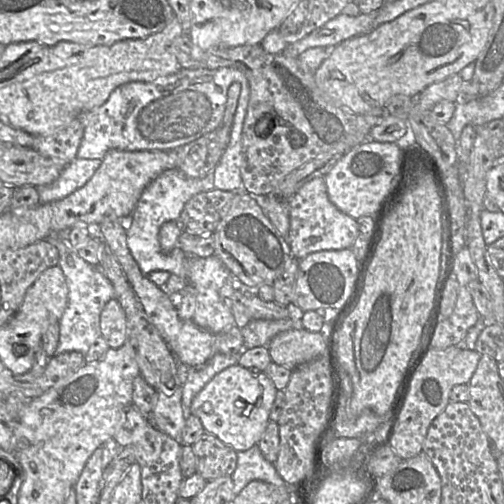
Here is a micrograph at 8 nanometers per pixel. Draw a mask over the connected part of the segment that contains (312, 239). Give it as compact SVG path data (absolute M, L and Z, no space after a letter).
M324 177L306 182L288 199L290 230L286 237L292 256L303 259L310 253L350 249L360 236L357 220L341 212L329 199Z

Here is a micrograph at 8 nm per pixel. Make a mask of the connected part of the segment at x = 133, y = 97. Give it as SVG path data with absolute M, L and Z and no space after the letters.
M233 67L181 68L175 74L153 82L128 82L117 87L103 105L82 112L78 116L84 127L84 135L77 157L102 160L111 149L175 152L177 148L213 132L222 124L227 92L233 83L240 84L241 92L234 114L231 138L211 175L216 189L244 191L241 177L242 132L249 104L250 88L245 75Z

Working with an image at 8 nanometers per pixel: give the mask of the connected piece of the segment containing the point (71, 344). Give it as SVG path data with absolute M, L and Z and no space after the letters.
M50 235L45 239L58 250L59 262L57 266L62 269L68 287L68 302L58 321L60 337L54 355L71 351L84 354L101 336L100 314L105 304L114 299L113 285L99 267L84 261L77 252L65 244L62 238Z

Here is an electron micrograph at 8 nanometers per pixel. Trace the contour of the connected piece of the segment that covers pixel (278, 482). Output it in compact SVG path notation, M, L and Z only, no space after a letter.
M258 445L246 451L237 452L237 467L231 477L235 497L254 480L277 487L287 485L276 471L275 465L265 459Z

